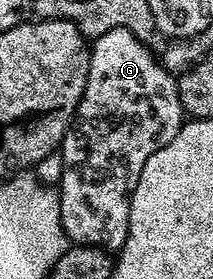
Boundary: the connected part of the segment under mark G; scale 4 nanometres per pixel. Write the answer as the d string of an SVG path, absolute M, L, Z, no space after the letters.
M111 29L91 42L86 91L59 148L64 164L58 184L60 218L64 234L72 245L92 245L96 249L109 251L119 251L123 247L128 238L130 203L138 175L142 175L146 159L150 159L158 147L166 147L166 143L178 135L186 120L177 78L164 68L157 54L155 57L148 48L129 29Z

